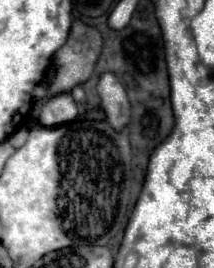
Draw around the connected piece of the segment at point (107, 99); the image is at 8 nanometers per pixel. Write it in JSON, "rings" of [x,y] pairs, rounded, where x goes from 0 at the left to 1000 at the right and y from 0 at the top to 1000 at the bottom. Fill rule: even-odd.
{"rings":[[[481,272],[453,340],[472,362],[472,399],[500,422],[500,451],[528,481],[565,481],[603,451],[603,377],[584,325],[556,317],[547,287],[528,272]]]}

